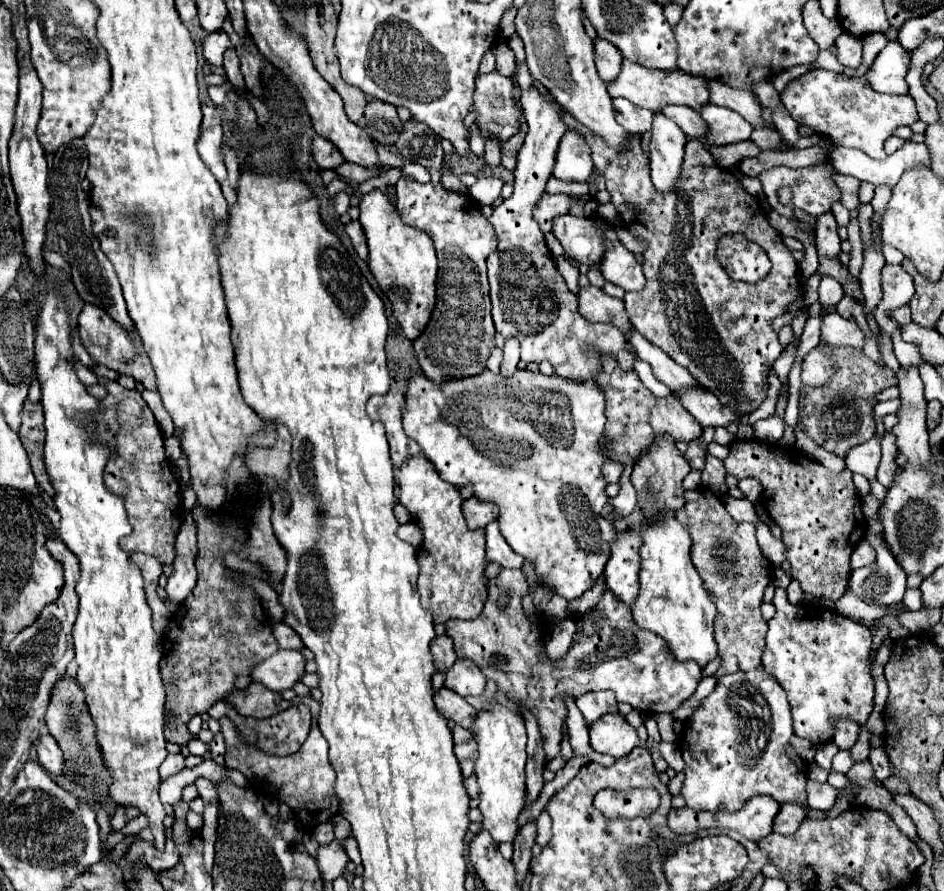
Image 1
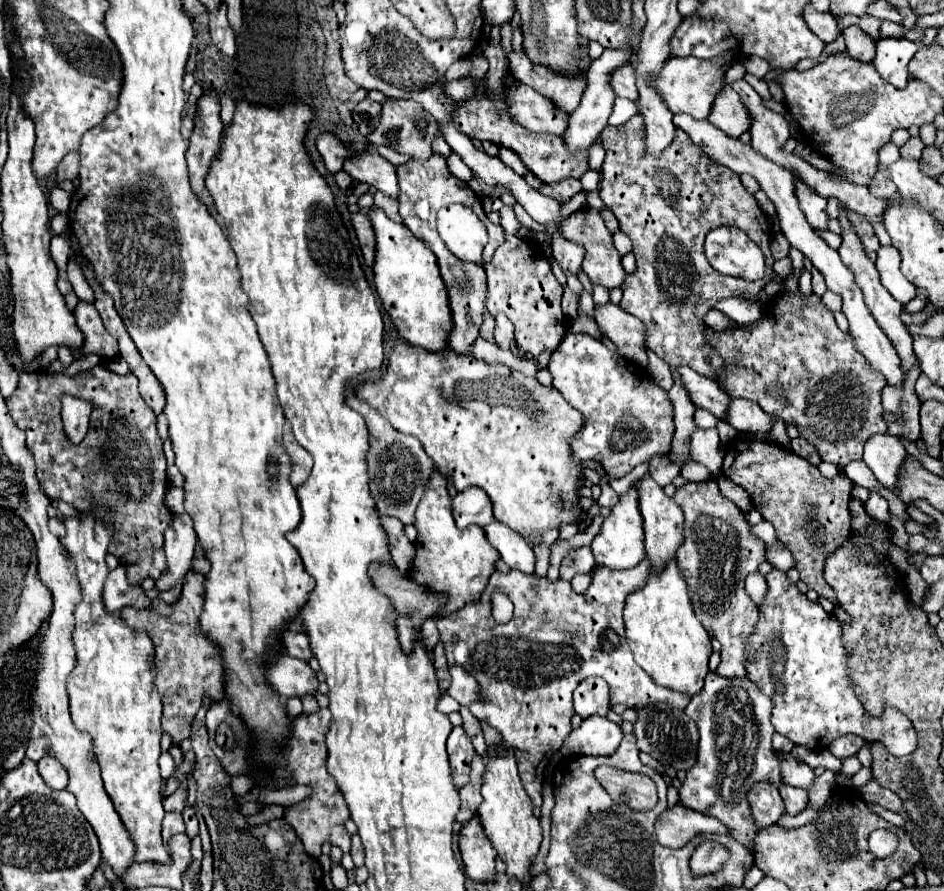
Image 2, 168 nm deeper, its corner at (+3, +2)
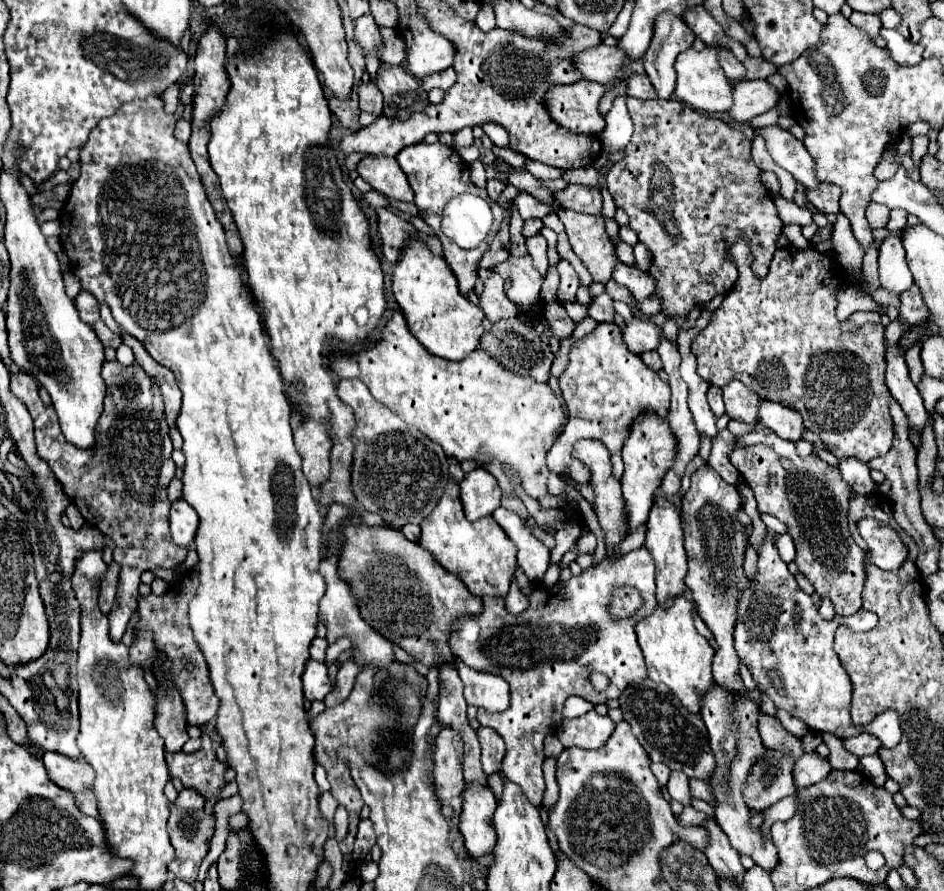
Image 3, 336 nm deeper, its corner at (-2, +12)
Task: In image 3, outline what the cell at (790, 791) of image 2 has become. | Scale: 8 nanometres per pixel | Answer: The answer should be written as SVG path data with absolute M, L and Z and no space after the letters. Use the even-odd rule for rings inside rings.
M808 752L804 754L796 764L794 764L794 784L798 788L808 788L812 784L818 784L820 780L824 780L830 772L830 764L828 760L822 760L818 758L814 752Z

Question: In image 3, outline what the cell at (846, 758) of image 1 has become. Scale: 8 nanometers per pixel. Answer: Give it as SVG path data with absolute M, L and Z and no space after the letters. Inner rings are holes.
M796 794L786 796L782 802L778 802L776 806L772 806L770 810L764 810L764 812L762 812L762 814L766 816L766 820L764 820L764 824L762 824L762 830L764 830L766 836L770 836L770 826L772 826L776 820L788 820L788 818L792 818L792 816L796 814L796 808L798 808L796 800L798 800Z

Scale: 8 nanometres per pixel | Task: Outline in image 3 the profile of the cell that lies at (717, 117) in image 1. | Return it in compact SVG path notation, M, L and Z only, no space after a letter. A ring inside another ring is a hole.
M746 80L734 86L734 106L728 110L732 120L750 122L758 114L772 110L778 102L778 92L766 80Z

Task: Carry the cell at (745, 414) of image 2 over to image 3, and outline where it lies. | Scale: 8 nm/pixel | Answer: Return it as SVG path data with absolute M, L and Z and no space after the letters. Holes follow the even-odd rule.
M762 400L758 404L758 416L760 416L760 424L774 430L778 436L792 442L802 438L802 430L804 430L802 416L798 416L798 412L794 412L792 408L778 402Z

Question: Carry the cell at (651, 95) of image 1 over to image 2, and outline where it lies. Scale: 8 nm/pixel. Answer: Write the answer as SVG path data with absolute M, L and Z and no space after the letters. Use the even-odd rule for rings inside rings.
M723 54L719 58L711 60L699 60L699 58L669 58L661 70L661 74L655 78L655 86L661 92L665 104L673 114L689 114L697 120L707 118L713 106L715 96L725 86L725 72L733 64L731 54Z

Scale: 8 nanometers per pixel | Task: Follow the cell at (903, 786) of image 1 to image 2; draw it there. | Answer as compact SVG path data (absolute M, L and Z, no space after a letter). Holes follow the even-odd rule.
M871 780L869 784L865 784L863 788L859 788L863 800L871 802L871 804L879 804L891 812L903 812L903 806L901 806L901 800L895 792L883 788L877 784L877 780Z

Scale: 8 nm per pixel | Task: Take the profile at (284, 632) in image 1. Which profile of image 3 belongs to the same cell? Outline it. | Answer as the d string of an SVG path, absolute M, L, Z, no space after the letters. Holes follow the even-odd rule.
M314 638L312 644L310 644L310 656L316 658L316 660L324 660L324 652L328 648L328 642L326 638Z

